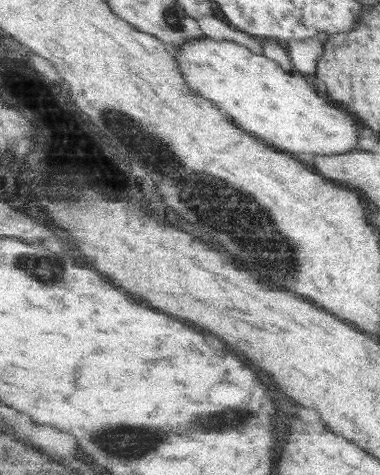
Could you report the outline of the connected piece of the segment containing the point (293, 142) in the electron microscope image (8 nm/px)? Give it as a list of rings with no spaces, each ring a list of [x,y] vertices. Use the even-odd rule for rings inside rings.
[[[202,37],[199,39],[192,39],[191,41],[186,41],[181,47],[170,46],[172,53],[175,55],[175,59],[178,61],[180,70],[184,75],[184,78],[187,80],[188,86],[191,86],[191,89],[194,92],[197,92],[200,96],[211,100],[216,106],[220,106],[222,110],[226,110],[226,114],[240,126],[240,128],[244,128],[244,130],[248,130],[248,132],[252,132],[252,134],[256,135],[257,138],[264,138],[264,140],[268,140],[268,142],[272,142],[274,146],[278,146],[278,148],[282,148],[282,150],[288,150],[288,153],[295,154],[346,154],[346,152],[350,152],[350,150],[354,151],[356,148],[356,142],[358,142],[358,122],[356,122],[356,118],[352,116],[352,114],[348,114],[348,112],[344,112],[344,110],[338,110],[338,108],[334,108],[334,106],[330,106],[318,92],[314,92],[312,88],[310,88],[310,84],[302,78],[302,74],[296,73],[295,71],[287,71],[284,70],[278,62],[268,58],[267,56],[262,56],[262,54],[256,54],[252,52],[250,48],[244,46],[243,44],[238,44],[238,42],[234,42],[233,40],[214,40],[210,37]]]

